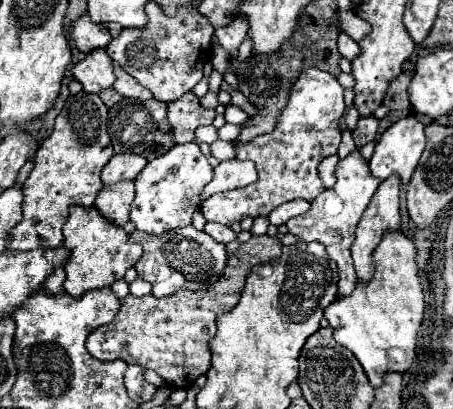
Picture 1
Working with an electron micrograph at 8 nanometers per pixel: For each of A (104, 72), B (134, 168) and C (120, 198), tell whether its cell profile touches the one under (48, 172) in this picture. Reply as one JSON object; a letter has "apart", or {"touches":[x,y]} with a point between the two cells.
{"A":{"touches":[89,92]},"B":{"touches":[103,168]},"C":{"touches":[97,195]}}

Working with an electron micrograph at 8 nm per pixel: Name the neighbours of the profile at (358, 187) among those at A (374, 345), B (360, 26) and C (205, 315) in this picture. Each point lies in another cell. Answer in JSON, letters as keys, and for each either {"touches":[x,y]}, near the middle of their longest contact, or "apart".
{"A":{"touches":[348,293]},"B":"apart","C":{"touches":[295,235]}}

